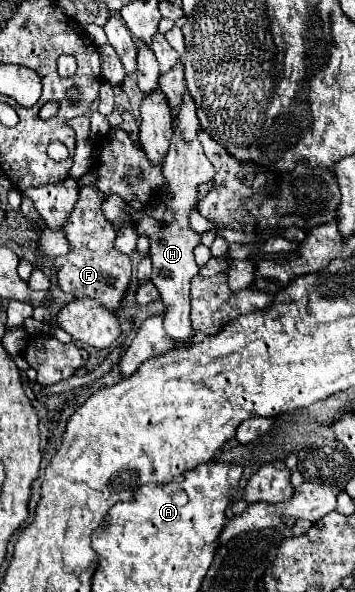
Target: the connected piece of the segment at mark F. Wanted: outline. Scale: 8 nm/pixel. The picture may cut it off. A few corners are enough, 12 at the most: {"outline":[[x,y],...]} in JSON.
{"outline":[[82,186],[54,260],[58,288],[122,310],[130,256],[114,248],[104,194]]}

